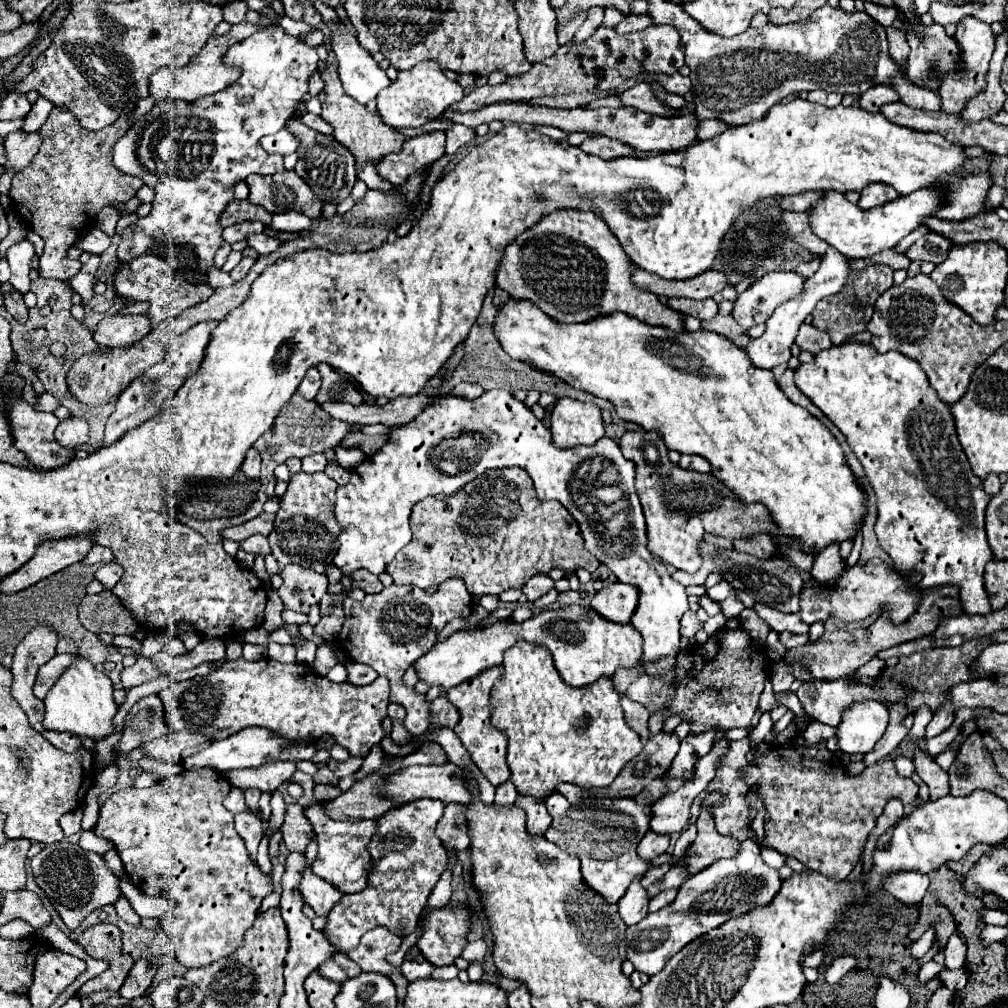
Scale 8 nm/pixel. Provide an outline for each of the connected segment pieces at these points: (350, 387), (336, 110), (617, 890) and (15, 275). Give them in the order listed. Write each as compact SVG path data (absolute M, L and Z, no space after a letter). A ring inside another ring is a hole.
M318 365L318 371L322 375L320 393L314 399L318 405L324 405L328 401L330 403L344 401L344 403L352 403L352 405L362 403L362 395L350 377L346 377L346 379L344 379L344 375L340 377L340 373L336 369L332 369L330 365Z
M330 51L328 59L326 59L326 67L320 71L320 77L324 81L324 89L318 95L318 99L322 103L322 119L328 121L334 127L334 139L340 141L342 145L346 145L354 153L356 165L362 165L366 159L370 159L372 163L376 163L386 153L400 151L402 143L404 143L402 133L398 129L392 129L392 127L384 125L384 121L382 121L382 117L380 117L378 111L372 113L372 111L366 109L366 105L362 105L358 101L352 101L352 97L348 97L344 93L344 89L342 89L342 83L338 79L336 67L338 67L336 57Z
M552 793L546 799L548 813L552 815L552 825L544 835L548 841L566 847L578 847L576 855L582 863L584 883L600 893L608 903L618 903L626 893L628 885L638 877L640 871L652 867L650 861L644 861L636 853L638 841L648 831L650 807L642 807L632 799L612 799L612 797L588 797L588 803L572 805L564 795Z
M28 239L16 243L16 245L12 245L8 249L8 257L6 259L8 259L8 265L12 269L10 283L20 293L28 293L28 289L30 289L30 269L32 269L30 265L32 265L32 257L34 255L36 255L34 245Z

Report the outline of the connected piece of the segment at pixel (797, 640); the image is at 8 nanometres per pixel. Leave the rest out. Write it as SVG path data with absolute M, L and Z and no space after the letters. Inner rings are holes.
M784 631L784 633L778 635L778 639L780 639L780 643L782 643L786 649L792 649L792 647L804 645L804 643L808 641L808 635L792 635L792 633Z

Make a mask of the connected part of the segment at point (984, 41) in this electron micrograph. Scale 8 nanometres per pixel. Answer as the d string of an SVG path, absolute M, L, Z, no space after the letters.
M970 15L964 17L958 23L954 37L962 49L962 69L954 75L946 75L942 81L940 97L942 97L942 111L944 113L960 113L964 109L964 103L986 87L984 75L988 71L988 63L990 63L990 57L994 53L994 33L992 33L988 23L978 21L976 17L970 17Z

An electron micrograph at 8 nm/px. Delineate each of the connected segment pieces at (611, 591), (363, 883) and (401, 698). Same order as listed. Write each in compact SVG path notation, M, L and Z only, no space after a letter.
M610 583L608 587L600 589L592 597L592 609L598 611L602 617L614 623L630 623L632 613L636 611L636 601L638 601L640 591L634 585L626 583Z
M314 803L306 813L314 813L314 827L318 833L318 855L312 863L312 873L336 885L342 893L358 893L368 887L368 873L372 871L372 857L368 853L368 841L376 833L376 819L364 819L358 823L332 821L324 813L324 803Z
M452 577L444 581L434 593L422 591L416 585L390 585L382 593L366 595L364 601L344 599L344 627L336 637L336 645L356 663L370 665L378 675L390 681L390 701L402 705L408 715L404 719L406 729L412 735L422 735L428 729L430 705L424 695L418 695L402 681L404 671L422 655L426 655L436 643L436 635L444 625L456 617L468 617L472 613L472 595L464 581Z

